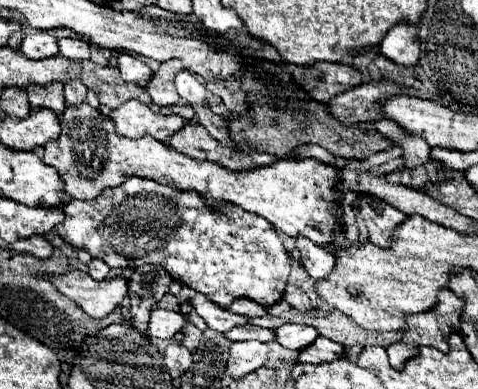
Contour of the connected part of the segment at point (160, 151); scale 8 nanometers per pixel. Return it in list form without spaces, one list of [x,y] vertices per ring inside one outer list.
[[[87,102],[75,108],[67,106],[61,118],[61,130],[59,140],[45,144],[43,162],[59,172],[69,198],[93,200],[105,188],[119,186],[129,176],[139,176],[177,190],[197,192],[213,210],[219,210],[223,204],[239,206],[265,218],[287,236],[305,236],[321,248],[331,246],[337,226],[347,230],[345,214],[341,210],[343,198],[339,192],[341,166],[337,164],[327,164],[317,158],[301,158],[279,160],[271,166],[261,166],[249,172],[231,172],[215,162],[197,162],[187,158],[151,136],[139,140],[117,136],[115,124]]]

